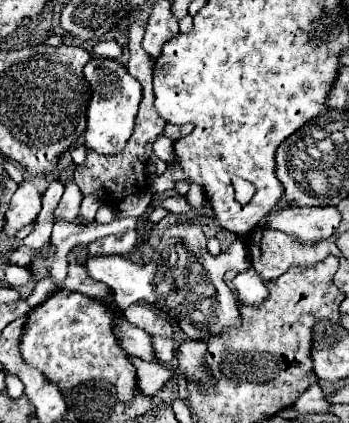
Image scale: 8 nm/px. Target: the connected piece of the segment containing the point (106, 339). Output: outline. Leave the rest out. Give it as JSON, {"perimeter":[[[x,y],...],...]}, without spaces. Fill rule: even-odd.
{"perimeter":[[[60,289],[28,313],[20,343],[24,363],[56,383],[62,393],[78,387],[82,379],[104,379],[116,387],[122,403],[130,403],[138,387],[138,375],[114,335],[116,317],[118,311],[112,305],[78,291]]]}

